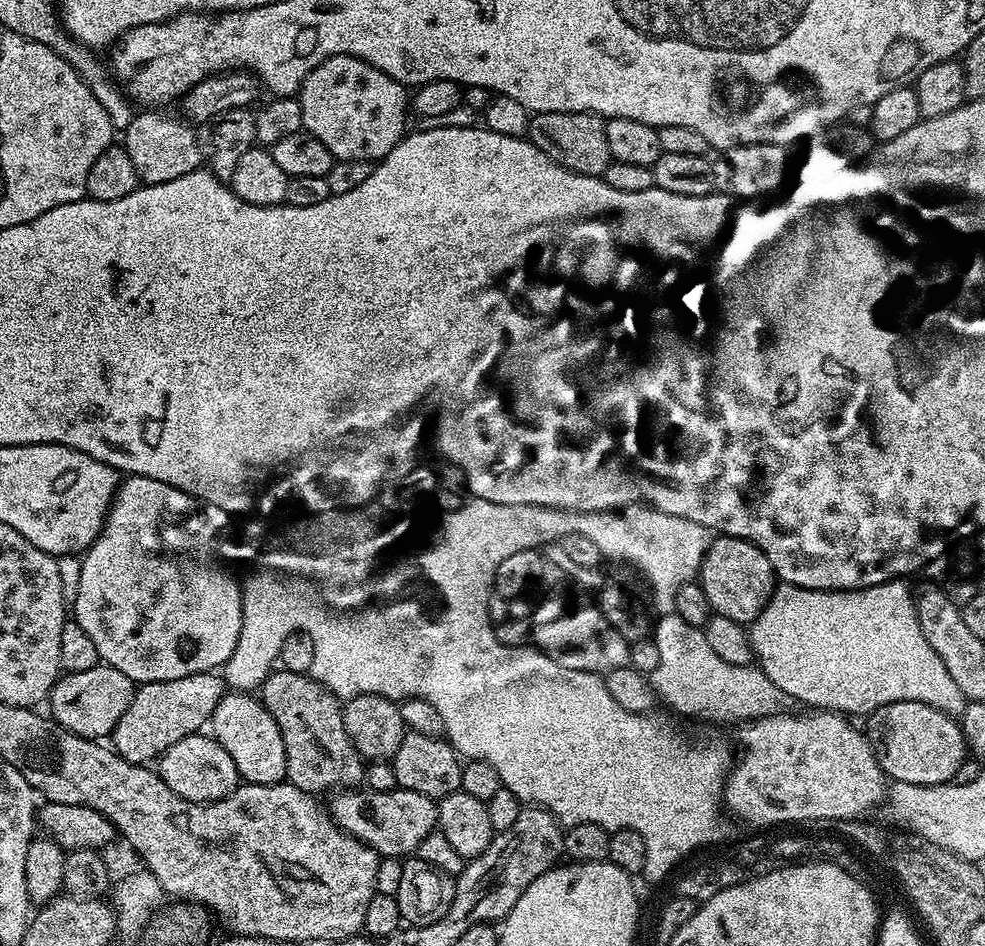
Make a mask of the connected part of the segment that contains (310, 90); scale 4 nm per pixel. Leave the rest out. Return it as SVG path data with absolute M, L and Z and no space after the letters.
M331 56L310 70L300 88L298 99L302 106L303 131L318 138L318 142L322 142L322 146L326 146L336 160L379 162L406 135L404 123L410 117L410 96L405 85L390 78L390 74L382 74L382 70L370 66L370 62L362 62L353 56Z

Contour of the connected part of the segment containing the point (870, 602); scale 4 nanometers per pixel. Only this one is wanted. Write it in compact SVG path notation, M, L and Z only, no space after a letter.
M903 579L887 580L881 584L875 584L869 588L850 588L847 590L825 590L823 588L799 588L793 584L777 583L772 591L770 602L758 614L756 621L750 626L750 639L754 660L764 676L774 682L775 686L784 690L786 694L792 696L793 701L802 703L812 710L827 710L839 712L841 714L851 714L853 717L867 717L874 710L886 706L890 702L899 700L909 700L910 702L922 702L926 706L934 706L942 710L947 716L956 718L963 712L965 706L962 690L958 690L958 685L954 678L950 678L950 670L946 670L942 658L934 654L934 646L926 642L926 634L922 634L922 626L916 617L916 598L913 589L908 589Z

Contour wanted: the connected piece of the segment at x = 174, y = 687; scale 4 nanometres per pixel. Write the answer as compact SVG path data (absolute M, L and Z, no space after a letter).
M199 672L186 678L139 685L130 706L126 706L126 714L122 714L122 718L118 718L118 726L114 726L111 747L119 756L126 758L126 762L151 765L167 748L174 746L174 742L197 735L203 729L200 727L211 721L218 702L225 694L224 677L216 672Z

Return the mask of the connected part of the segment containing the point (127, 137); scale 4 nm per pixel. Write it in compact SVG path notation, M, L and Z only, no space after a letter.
M137 111L128 129L122 133L122 147L130 154L130 162L134 162L134 170L144 184L174 182L174 178L197 171L205 163L197 129L183 119L171 120L160 112L163 111Z

